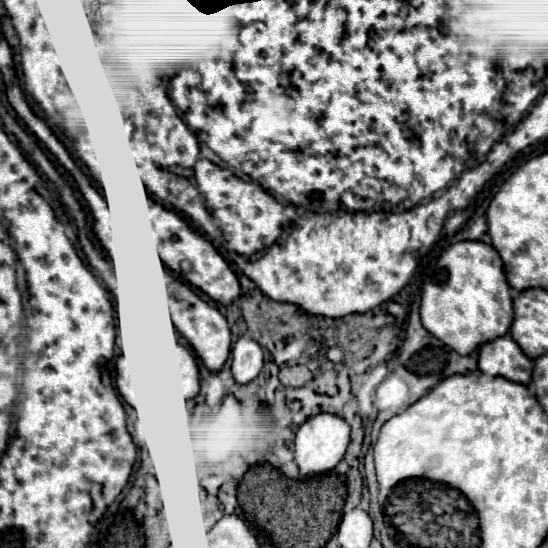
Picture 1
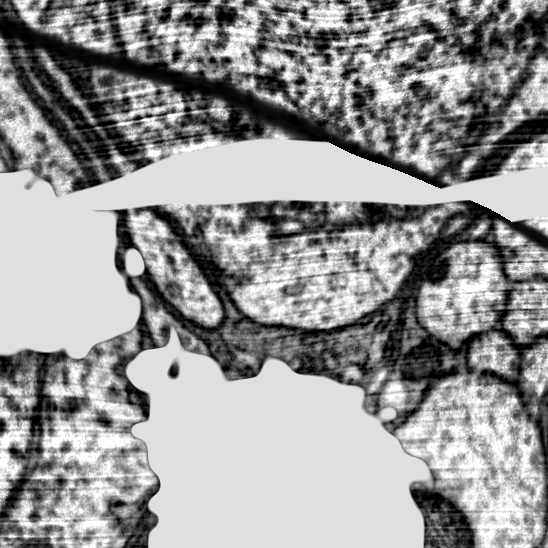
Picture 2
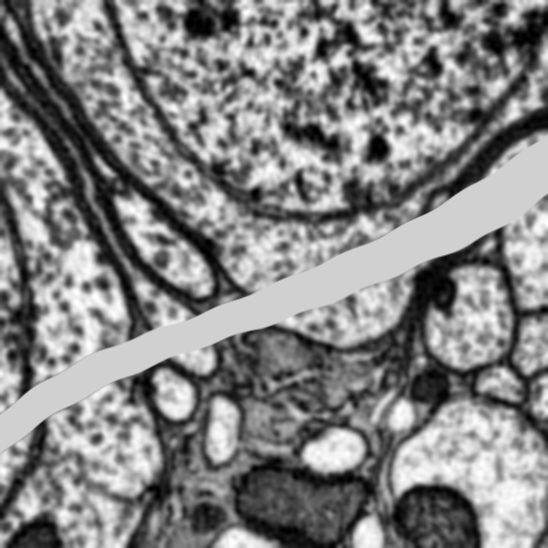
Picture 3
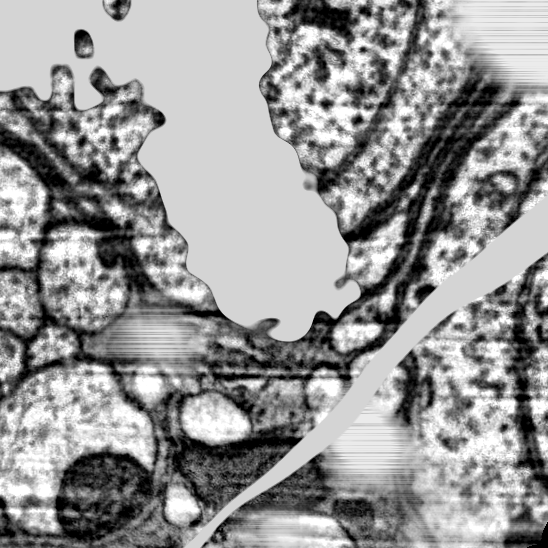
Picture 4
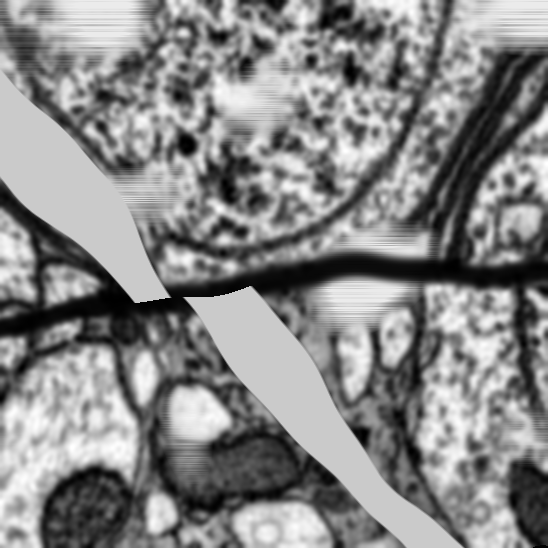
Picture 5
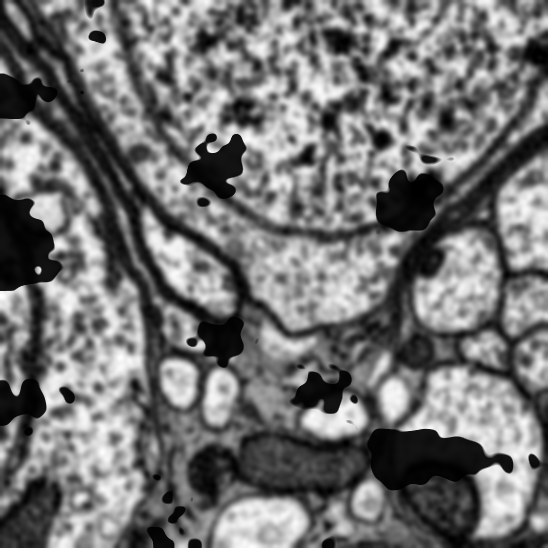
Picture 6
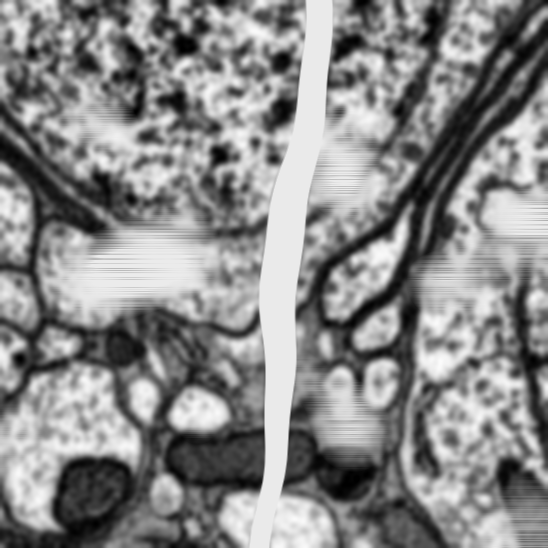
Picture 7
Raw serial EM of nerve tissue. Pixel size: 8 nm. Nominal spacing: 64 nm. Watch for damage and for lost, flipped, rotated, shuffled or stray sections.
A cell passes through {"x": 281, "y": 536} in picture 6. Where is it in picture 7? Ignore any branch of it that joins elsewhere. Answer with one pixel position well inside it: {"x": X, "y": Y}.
{"x": 296, "y": 534}

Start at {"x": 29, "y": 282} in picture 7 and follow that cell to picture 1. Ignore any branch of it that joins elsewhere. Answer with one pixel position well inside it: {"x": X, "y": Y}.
{"x": 542, "y": 319}

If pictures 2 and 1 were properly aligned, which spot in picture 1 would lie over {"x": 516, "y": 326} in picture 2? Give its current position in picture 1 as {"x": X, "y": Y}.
{"x": 526, "y": 334}

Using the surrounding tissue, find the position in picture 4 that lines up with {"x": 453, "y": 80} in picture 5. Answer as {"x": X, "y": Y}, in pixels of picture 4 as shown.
{"x": 428, "y": 73}

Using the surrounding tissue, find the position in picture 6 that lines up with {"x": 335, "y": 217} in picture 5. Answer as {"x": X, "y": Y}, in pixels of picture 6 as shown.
{"x": 245, "y": 212}

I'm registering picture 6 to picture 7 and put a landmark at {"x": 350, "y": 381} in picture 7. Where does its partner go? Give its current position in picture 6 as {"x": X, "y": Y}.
{"x": 212, "y": 379}

